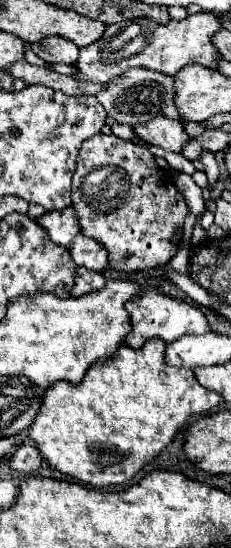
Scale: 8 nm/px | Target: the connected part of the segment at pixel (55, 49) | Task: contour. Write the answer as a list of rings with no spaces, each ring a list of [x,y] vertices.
[[[45,37],[43,41],[37,41],[31,47],[37,53],[37,57],[41,57],[47,63],[73,65],[79,57],[79,47],[71,41],[63,41],[63,37]]]

